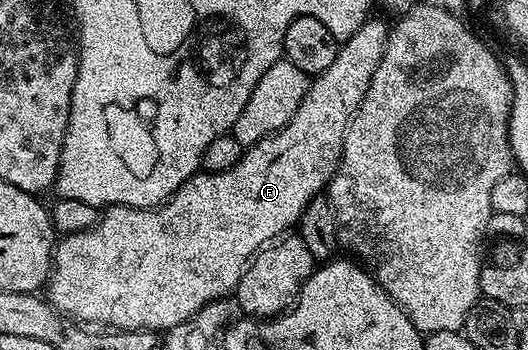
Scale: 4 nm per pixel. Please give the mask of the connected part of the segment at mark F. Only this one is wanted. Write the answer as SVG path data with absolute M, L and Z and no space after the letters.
M376 18L365 20L363 26L359 26L359 30L355 30L355 34L347 37L338 47L335 62L331 62L331 66L327 70L312 77L307 94L298 109L295 110L294 116L273 135L264 137L257 144L246 147L241 153L239 162L235 162L235 166L222 172L199 170L194 176L187 178L183 182L183 186L179 186L179 190L175 190L172 198L166 200L164 204L158 204L156 208L132 208L122 204L108 205L98 215L95 226L91 226L89 231L62 235L56 241L53 249L53 267L49 269L47 281L49 303L62 316L67 316L70 320L78 321L85 326L108 326L113 330L144 330L161 334L187 322L192 316L199 314L199 310L203 310L203 306L213 303L214 300L224 300L230 294L236 293L237 283L243 278L250 260L270 242L278 239L286 230L292 229L289 227L292 224L294 227L300 221L307 202L311 202L311 198L322 195L328 189L330 180L337 173L337 164L341 161L341 151L349 124L353 121L357 108L363 102L363 98L371 86L371 78L385 53L385 47L389 41L389 29L388 23L384 24L383 21L376 20Z

